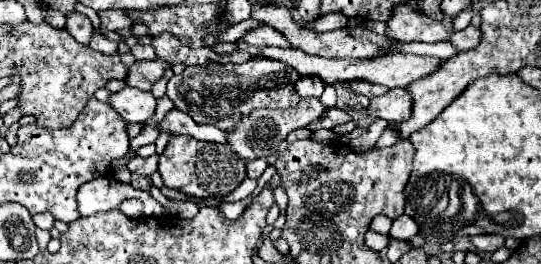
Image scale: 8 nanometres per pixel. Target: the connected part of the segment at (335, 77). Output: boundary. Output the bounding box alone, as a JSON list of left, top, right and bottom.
[257,48,441,88]

